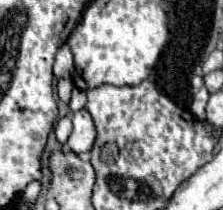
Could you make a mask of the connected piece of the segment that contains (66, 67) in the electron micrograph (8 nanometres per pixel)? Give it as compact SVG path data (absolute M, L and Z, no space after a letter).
M65 43L59 51L57 51L57 57L55 57L55 67L53 67L53 73L55 77L71 77L73 73L73 53L69 49L69 45Z

